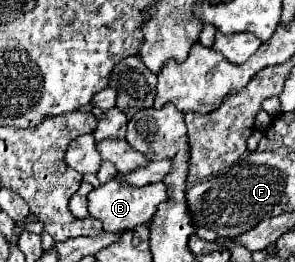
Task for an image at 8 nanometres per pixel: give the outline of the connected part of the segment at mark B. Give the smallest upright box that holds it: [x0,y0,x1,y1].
[88,179,166,233]

